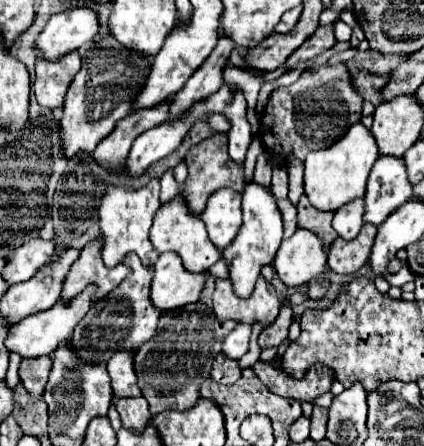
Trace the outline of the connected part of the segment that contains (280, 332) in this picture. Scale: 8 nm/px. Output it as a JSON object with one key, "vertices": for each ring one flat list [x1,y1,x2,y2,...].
{"vertices":[[285,301,281,305,281,311,279,311,279,317,275,319,275,323,271,327,267,327,267,331,261,331,259,347,261,349,265,349,265,347,279,347,287,339,291,321,293,321,291,319,291,305,289,305,289,301]]}

